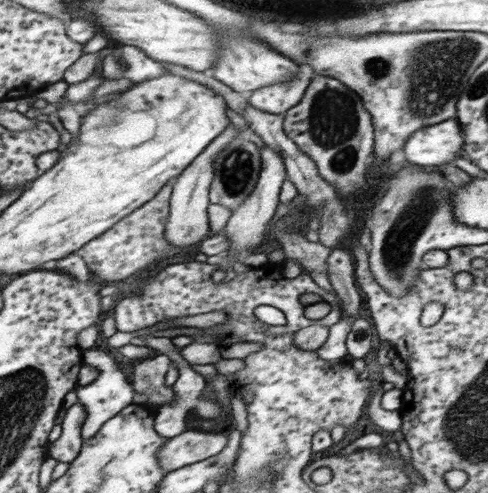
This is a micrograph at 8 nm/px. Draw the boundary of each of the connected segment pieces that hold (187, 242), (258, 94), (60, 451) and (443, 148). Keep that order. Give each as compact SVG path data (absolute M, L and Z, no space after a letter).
M230 122L228 128L224 133L221 134L220 137L217 137L216 140L212 142L192 162L192 164L184 170L186 174L182 174L182 176L177 177L174 182L174 194L172 194L172 200L170 201L170 226L167 224L167 228L170 230L166 230L165 235L166 238L170 236L170 246L176 246L177 248L184 248L185 246L192 246L194 242L200 242L204 240L204 236L209 232L209 222L208 222L208 206L210 206L210 202L208 202L208 190L210 190L210 186L212 183L212 178L214 177L214 159L216 159L216 155L234 139L234 137L238 137L240 132L240 128L236 124L236 122Z
M296 62L296 64L299 66L299 74L294 81L264 86L264 88L258 88L258 90L252 91L248 95L249 104L255 110L272 115L280 115L283 112L289 112L294 106L299 105L304 99L305 90L311 85L315 72L310 66L300 65L299 62Z
M76 402L67 410L61 424L62 433L50 446L52 458L58 462L70 464L80 454L83 444L81 430L84 419L86 419L86 410L82 408L82 404Z
M456 120L442 122L438 126L428 126L426 130L418 130L410 136L405 149L404 158L416 166L442 166L452 163L456 154L460 154L464 142L464 134Z

